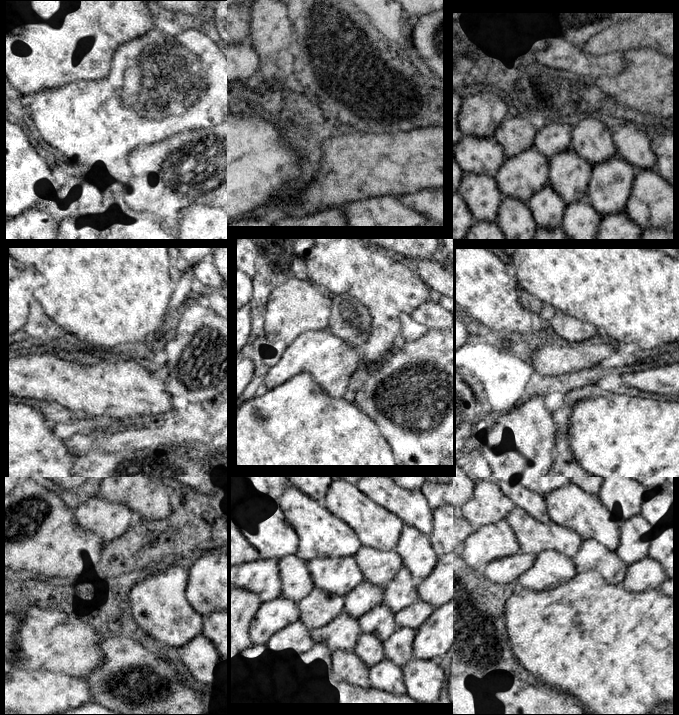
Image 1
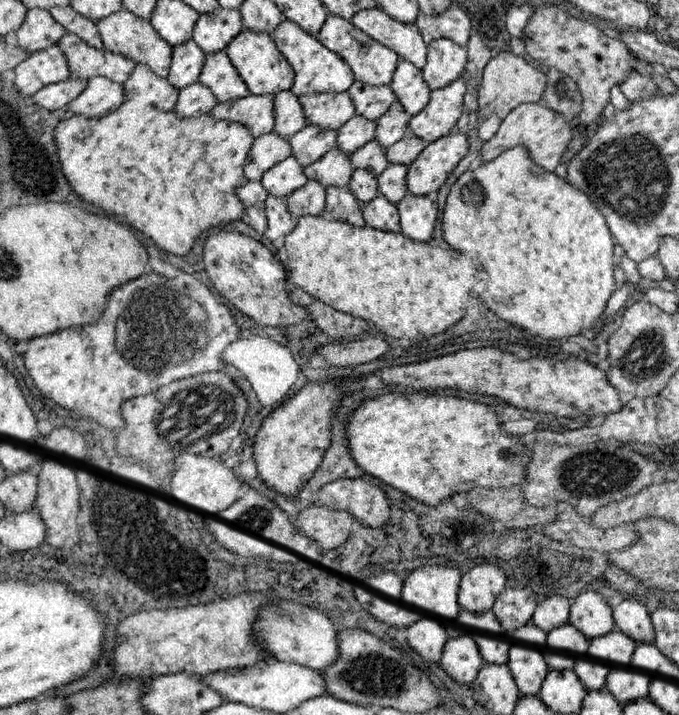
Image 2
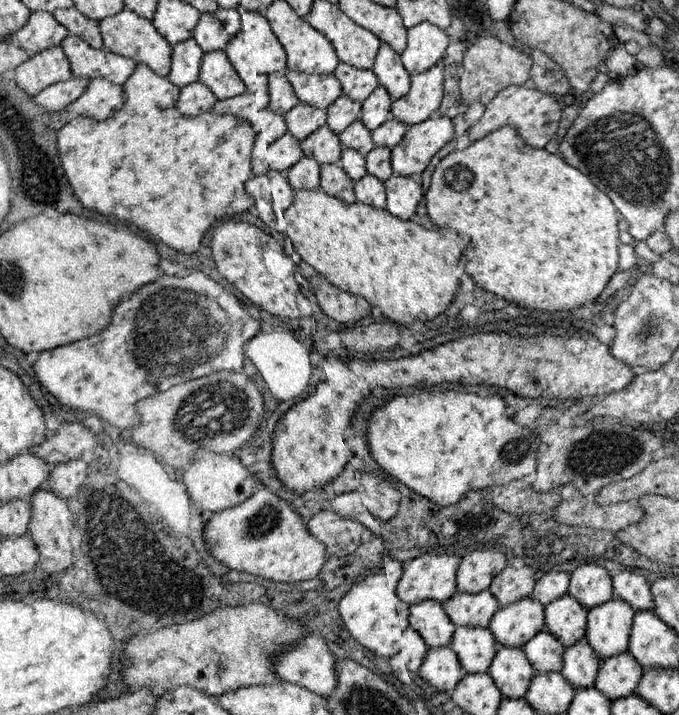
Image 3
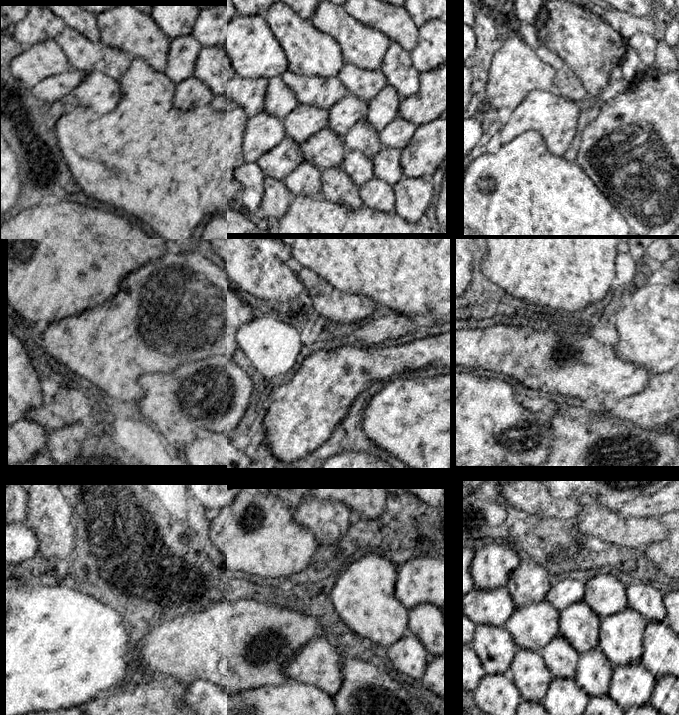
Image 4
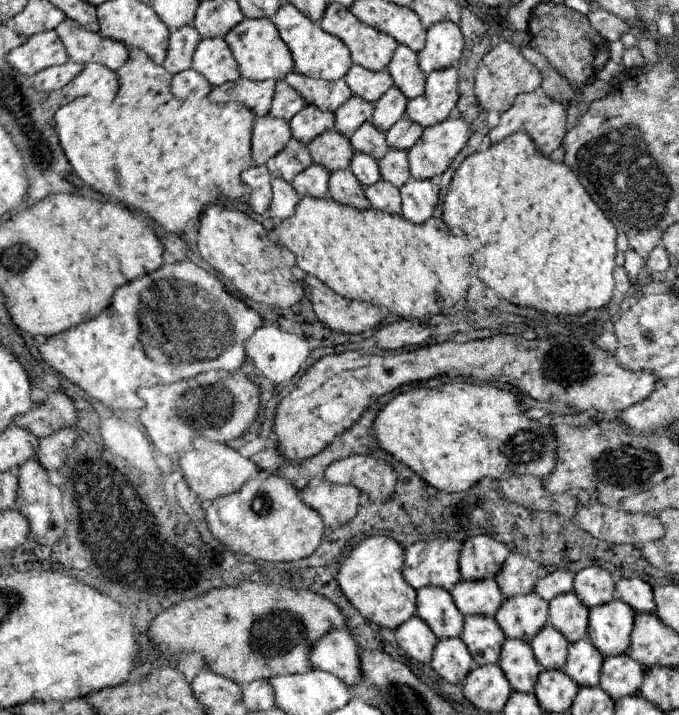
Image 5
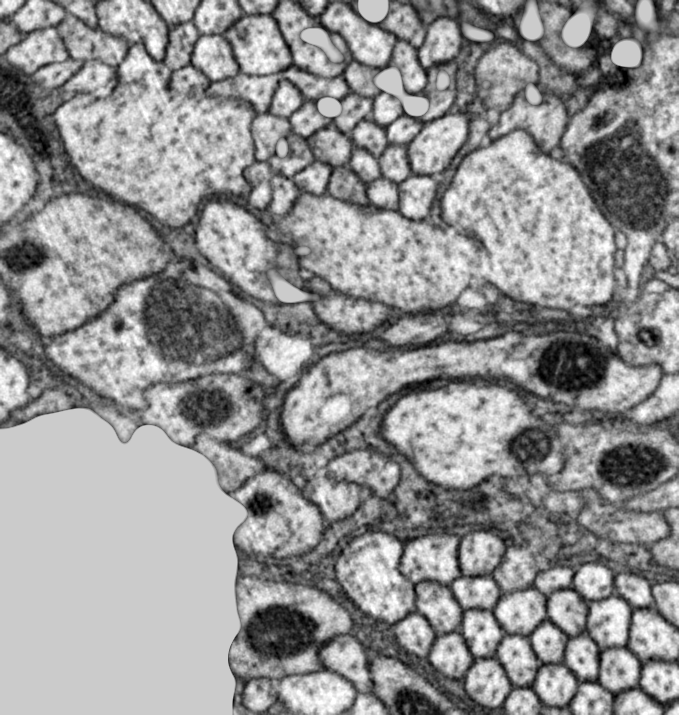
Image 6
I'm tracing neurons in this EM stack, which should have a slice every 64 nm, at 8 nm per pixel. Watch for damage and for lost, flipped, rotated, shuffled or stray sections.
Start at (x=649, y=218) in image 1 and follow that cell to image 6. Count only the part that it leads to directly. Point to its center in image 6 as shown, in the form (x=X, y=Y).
(x=652, y=636)

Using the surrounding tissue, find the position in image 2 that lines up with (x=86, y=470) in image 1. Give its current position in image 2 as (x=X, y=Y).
(x=527, y=468)

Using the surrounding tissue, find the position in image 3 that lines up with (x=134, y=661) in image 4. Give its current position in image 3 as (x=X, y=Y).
(x=129, y=667)

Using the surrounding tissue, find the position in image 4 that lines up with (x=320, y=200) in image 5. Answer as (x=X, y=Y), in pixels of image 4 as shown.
(x=313, y=195)

